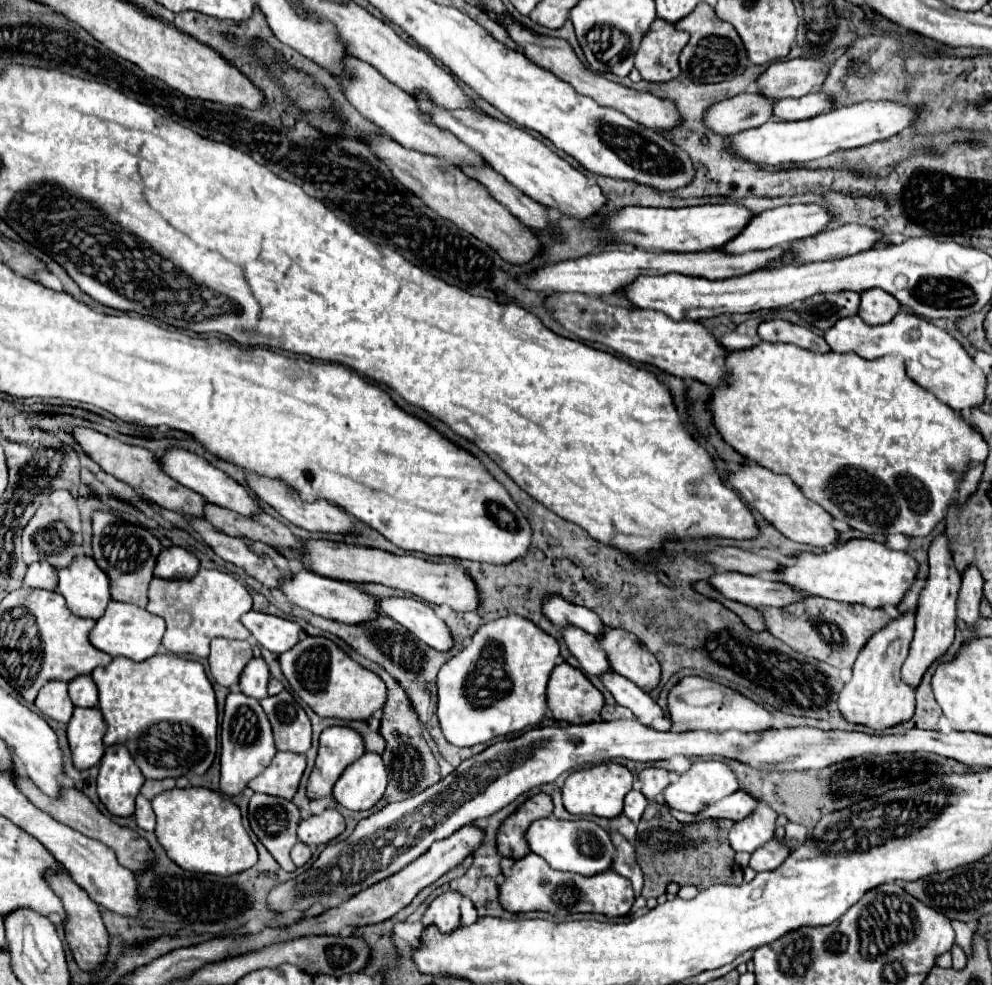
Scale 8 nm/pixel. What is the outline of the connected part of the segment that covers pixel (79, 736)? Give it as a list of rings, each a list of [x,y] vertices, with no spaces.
[[[76,707],[68,723],[68,743],[72,759],[78,769],[90,769],[100,763],[104,755],[102,737],[106,733],[104,717],[98,707]]]

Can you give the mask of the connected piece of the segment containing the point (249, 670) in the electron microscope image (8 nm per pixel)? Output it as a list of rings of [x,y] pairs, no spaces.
[[[254,657],[242,671],[240,677],[240,691],[254,699],[264,699],[266,687],[270,681],[270,669],[262,657]]]

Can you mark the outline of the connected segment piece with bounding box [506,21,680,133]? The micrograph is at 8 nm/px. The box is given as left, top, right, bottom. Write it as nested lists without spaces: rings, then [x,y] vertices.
[[[512,21],[506,25],[506,31],[508,35],[524,49],[524,55],[540,65],[542,69],[548,69],[552,71],[556,77],[560,77],[562,81],[570,83],[578,93],[582,95],[588,95],[588,97],[594,97],[602,107],[612,107],[612,109],[618,109],[622,113],[626,113],[630,119],[636,119],[638,123],[642,123],[644,127],[652,127],[654,131],[670,131],[674,129],[676,125],[680,125],[680,113],[676,113],[676,105],[672,105],[670,101],[664,101],[662,97],[656,97],[652,93],[644,93],[644,91],[636,91],[636,89],[630,89],[626,85],[620,85],[616,81],[610,81],[606,79],[604,75],[600,73],[594,73],[592,69],[584,67],[582,61],[576,57],[574,49],[570,47],[568,41],[564,39],[554,39],[554,37],[542,37],[542,35],[532,35],[526,27],[522,27],[520,23]]]

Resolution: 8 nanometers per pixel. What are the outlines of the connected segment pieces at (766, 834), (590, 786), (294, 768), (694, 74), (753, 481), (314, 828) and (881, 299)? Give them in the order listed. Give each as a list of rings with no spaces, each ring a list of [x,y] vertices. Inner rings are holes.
[[[758,803],[758,807],[748,817],[732,825],[730,845],[734,851],[752,853],[754,849],[762,847],[766,841],[774,837],[774,829],[776,829],[776,811],[764,803]]]
[[[602,763],[594,767],[586,767],[568,775],[562,797],[568,813],[574,815],[598,815],[598,817],[616,817],[622,813],[622,803],[626,793],[632,789],[632,773],[618,763]]]
[[[276,753],[272,763],[248,783],[252,791],[292,799],[298,791],[300,777],[306,769],[306,757],[298,753]]]
[[[698,3],[696,9],[688,17],[684,17],[676,23],[676,29],[690,33],[690,41],[680,53],[682,73],[690,81],[720,83],[720,81],[740,75],[750,65],[750,61],[746,57],[746,49],[744,49],[742,39],[736,33],[736,29],[730,23],[720,21],[708,3]]]
[[[746,463],[740,467],[740,471],[730,473],[730,485],[742,495],[742,499],[750,507],[758,509],[764,515],[764,519],[772,523],[784,537],[796,543],[804,543],[804,545],[812,545],[820,549],[830,549],[838,545],[838,531],[832,525],[834,517],[828,511],[824,511],[820,505],[804,497],[800,487],[794,481],[790,481],[790,477],[778,475],[756,463],[752,465]]]
[[[326,809],[320,815],[300,821],[298,839],[306,845],[326,845],[344,833],[346,823],[344,817],[336,809]]]
[[[872,289],[862,293],[862,303],[858,315],[868,325],[880,325],[892,321],[892,317],[900,311],[900,303],[882,289]]]

